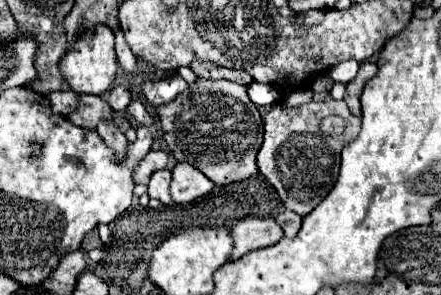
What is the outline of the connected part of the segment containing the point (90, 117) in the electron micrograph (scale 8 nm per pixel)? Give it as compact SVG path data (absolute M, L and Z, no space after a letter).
M77 94L79 106L69 114L69 120L73 124L79 124L87 130L97 130L97 124L101 120L113 122L113 112L103 96L91 96L91 94Z

